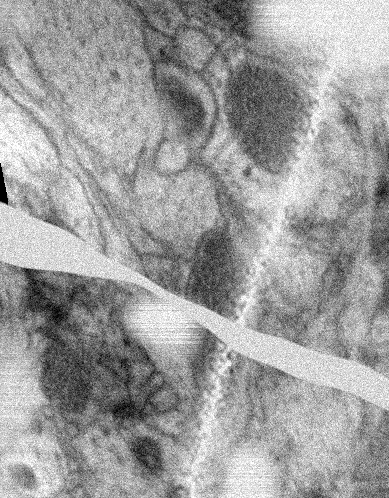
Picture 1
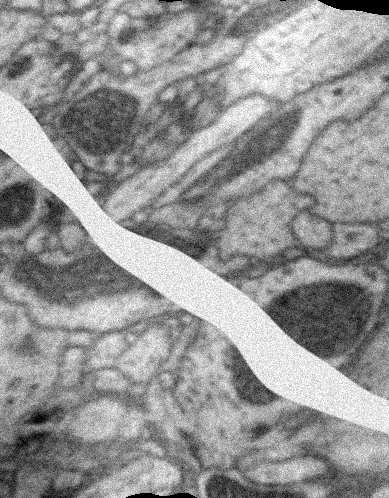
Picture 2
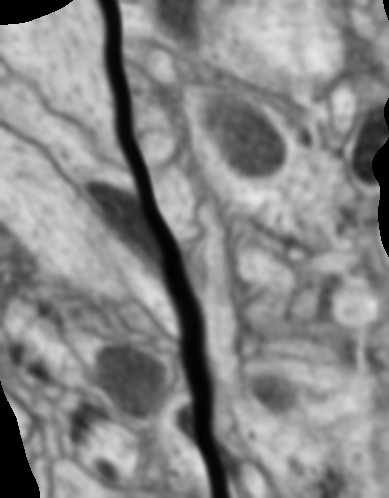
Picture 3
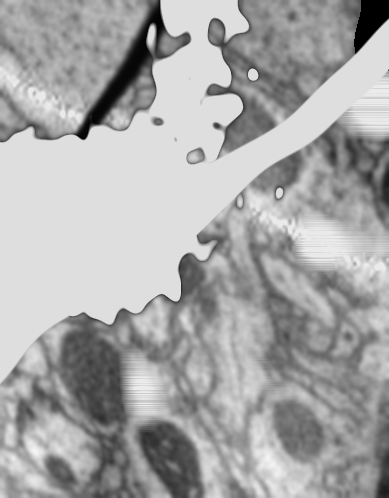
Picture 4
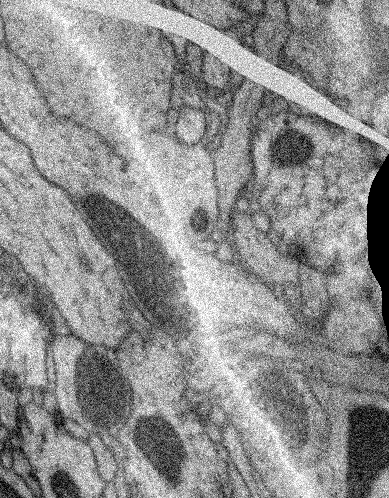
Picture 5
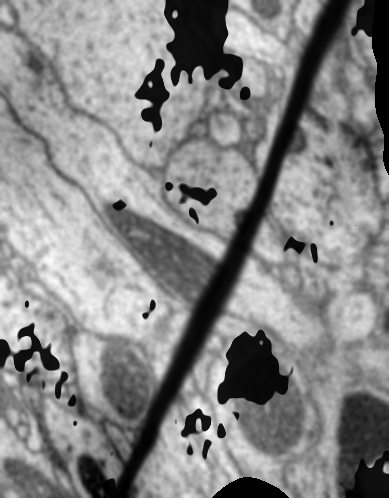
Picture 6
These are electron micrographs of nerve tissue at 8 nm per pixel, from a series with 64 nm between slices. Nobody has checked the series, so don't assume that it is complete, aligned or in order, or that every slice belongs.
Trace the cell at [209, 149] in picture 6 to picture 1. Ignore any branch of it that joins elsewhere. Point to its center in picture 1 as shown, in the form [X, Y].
[179, 209]

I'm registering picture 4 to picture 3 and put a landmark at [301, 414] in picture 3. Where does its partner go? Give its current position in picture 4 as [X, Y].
[314, 455]

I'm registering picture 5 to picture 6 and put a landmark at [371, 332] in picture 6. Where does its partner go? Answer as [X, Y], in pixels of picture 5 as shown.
[374, 341]

